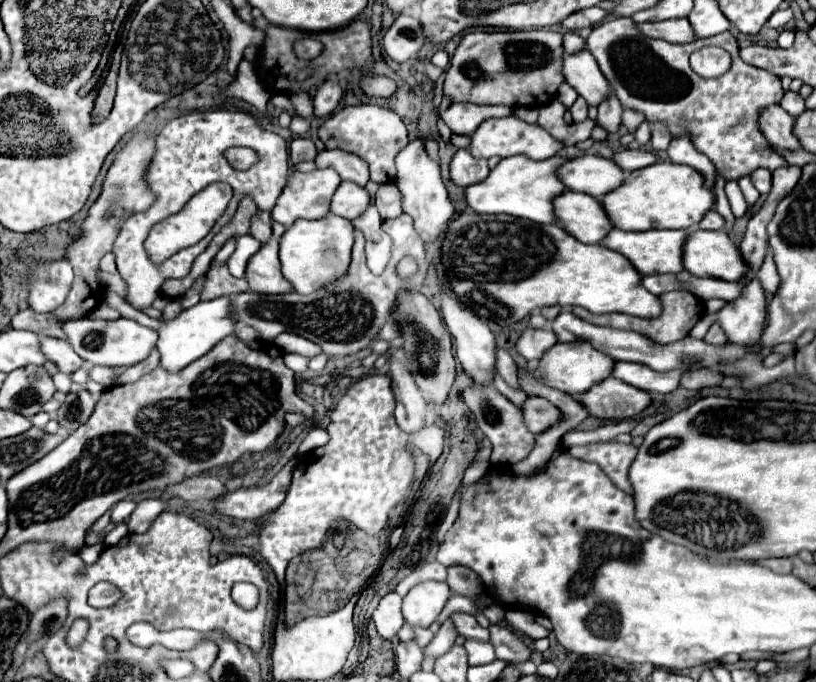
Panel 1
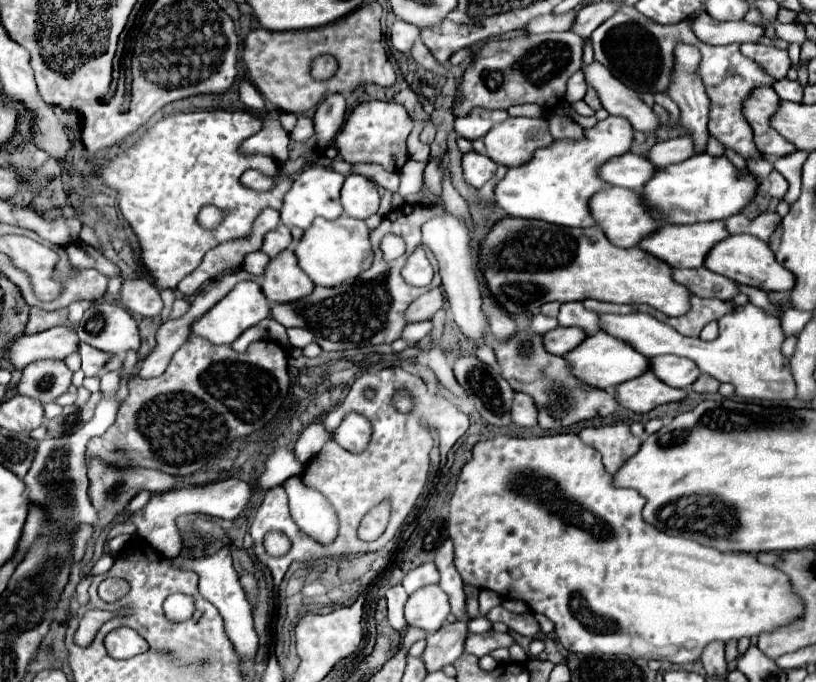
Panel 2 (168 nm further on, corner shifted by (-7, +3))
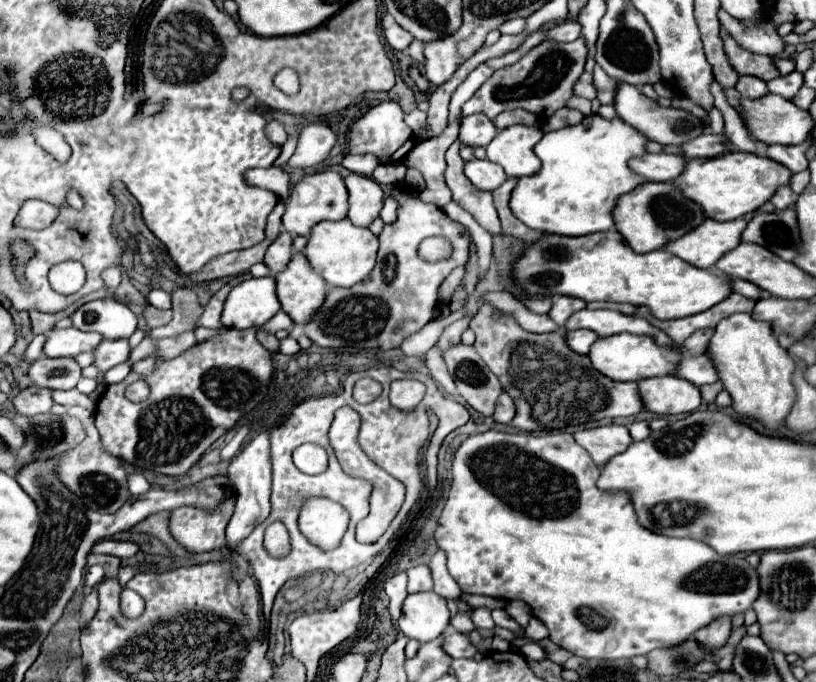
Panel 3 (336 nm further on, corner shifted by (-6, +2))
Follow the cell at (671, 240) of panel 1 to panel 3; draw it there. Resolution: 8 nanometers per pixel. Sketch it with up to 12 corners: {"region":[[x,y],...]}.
{"region":[[744,218],[706,220],[664,248],[712,268],[740,244]]}

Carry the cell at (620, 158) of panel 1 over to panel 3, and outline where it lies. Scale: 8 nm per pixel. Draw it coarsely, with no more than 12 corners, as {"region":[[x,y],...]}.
{"region":[[704,134],[684,144],[684,158],[728,152],[726,134]]}

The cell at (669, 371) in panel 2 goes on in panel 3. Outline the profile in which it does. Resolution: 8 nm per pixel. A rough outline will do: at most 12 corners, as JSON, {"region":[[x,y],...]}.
{"region":[[706,354],[684,356],[676,376],[696,384],[720,380]]}

